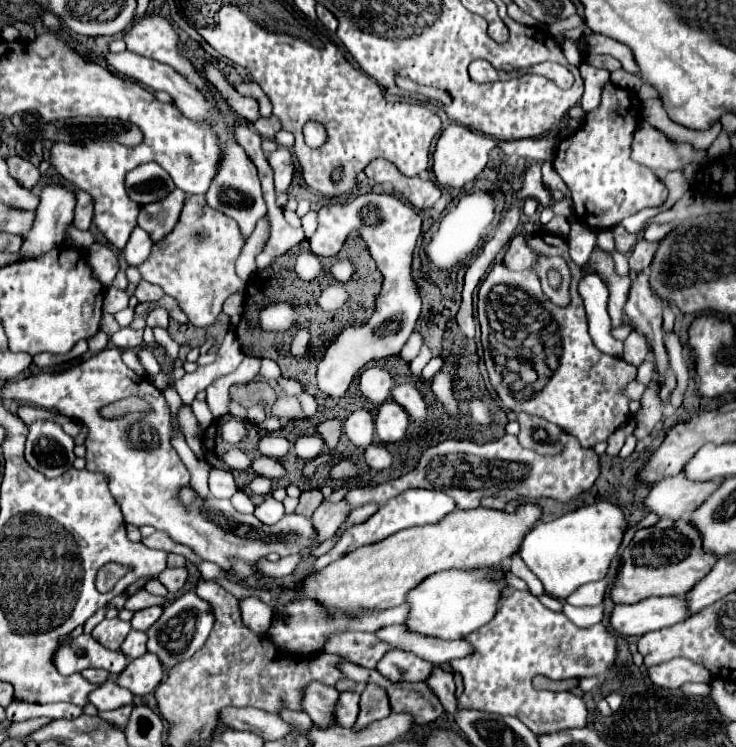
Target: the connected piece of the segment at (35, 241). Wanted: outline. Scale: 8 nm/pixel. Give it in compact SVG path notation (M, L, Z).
M49 183L41 191L41 203L37 207L35 227L25 237L21 247L21 259L43 255L63 243L63 227L73 221L75 191L61 183Z

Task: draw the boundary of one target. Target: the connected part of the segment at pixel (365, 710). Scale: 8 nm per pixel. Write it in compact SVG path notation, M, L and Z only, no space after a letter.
M367 685L367 689L361 693L361 711L355 729L363 729L369 723L387 717L389 713L391 713L391 705L385 689L379 685Z

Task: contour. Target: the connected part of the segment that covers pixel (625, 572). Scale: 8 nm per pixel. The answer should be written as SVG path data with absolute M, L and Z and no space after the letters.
M659 519L653 527L637 529L623 549L623 561L611 589L611 601L615 605L631 605L647 597L683 597L699 579L703 579L705 571L711 569L715 561L713 555L703 555L699 535L685 519Z

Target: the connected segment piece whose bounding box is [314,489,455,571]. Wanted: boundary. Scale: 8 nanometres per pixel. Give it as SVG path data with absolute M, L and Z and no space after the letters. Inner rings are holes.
M407 489L403 491L401 495L393 497L391 501L387 501L375 515L371 515L365 523L359 523L355 527L349 527L341 533L341 537L337 539L337 543L333 545L333 549L317 558L314 563L315 571L319 571L323 567L337 561L339 557L347 555L349 551L361 547L361 545L367 545L367 543L373 543L373 541L379 541L379 539L385 539L387 535L391 533L397 533L401 529L407 529L407 527L419 527L419 525L431 525L431 523L437 523L439 519L443 519L447 513L451 513L455 509L455 503L451 503L451 497L443 495L441 491L433 491L433 489Z

